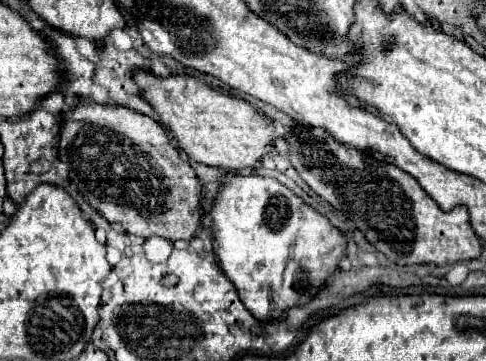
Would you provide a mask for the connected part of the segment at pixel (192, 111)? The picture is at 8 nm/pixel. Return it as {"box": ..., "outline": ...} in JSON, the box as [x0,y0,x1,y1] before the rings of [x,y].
{"box":[133,70,277,172],"outline":[[[137,70],[133,72],[133,82],[139,86],[141,96],[151,104],[157,120],[195,162],[229,172],[253,168],[255,162],[269,154],[267,146],[277,138],[275,130],[267,126],[265,118],[249,102],[213,90],[193,76],[169,74],[163,78],[147,70]]]}

